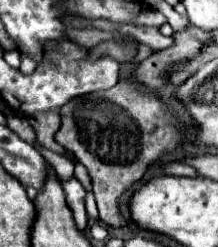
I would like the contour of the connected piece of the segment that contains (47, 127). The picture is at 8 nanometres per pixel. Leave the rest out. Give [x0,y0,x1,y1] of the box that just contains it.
[28,111,64,153]

